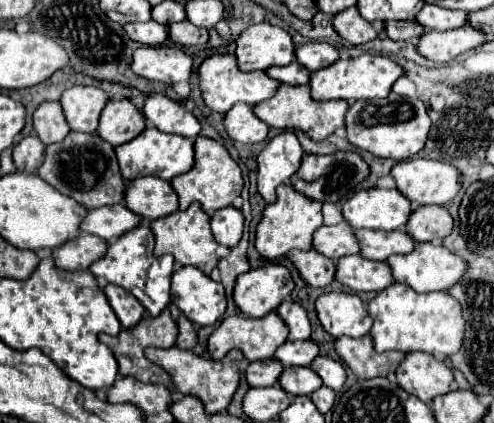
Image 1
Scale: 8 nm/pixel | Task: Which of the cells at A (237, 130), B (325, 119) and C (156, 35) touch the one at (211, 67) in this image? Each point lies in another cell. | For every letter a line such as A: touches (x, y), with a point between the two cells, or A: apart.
A: touches (238, 102)
B: touches (268, 98)
C: apart

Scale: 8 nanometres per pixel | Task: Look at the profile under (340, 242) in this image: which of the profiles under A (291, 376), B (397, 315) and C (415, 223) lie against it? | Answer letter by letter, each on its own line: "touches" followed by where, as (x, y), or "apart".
A: apart
B: apart
C: apart

